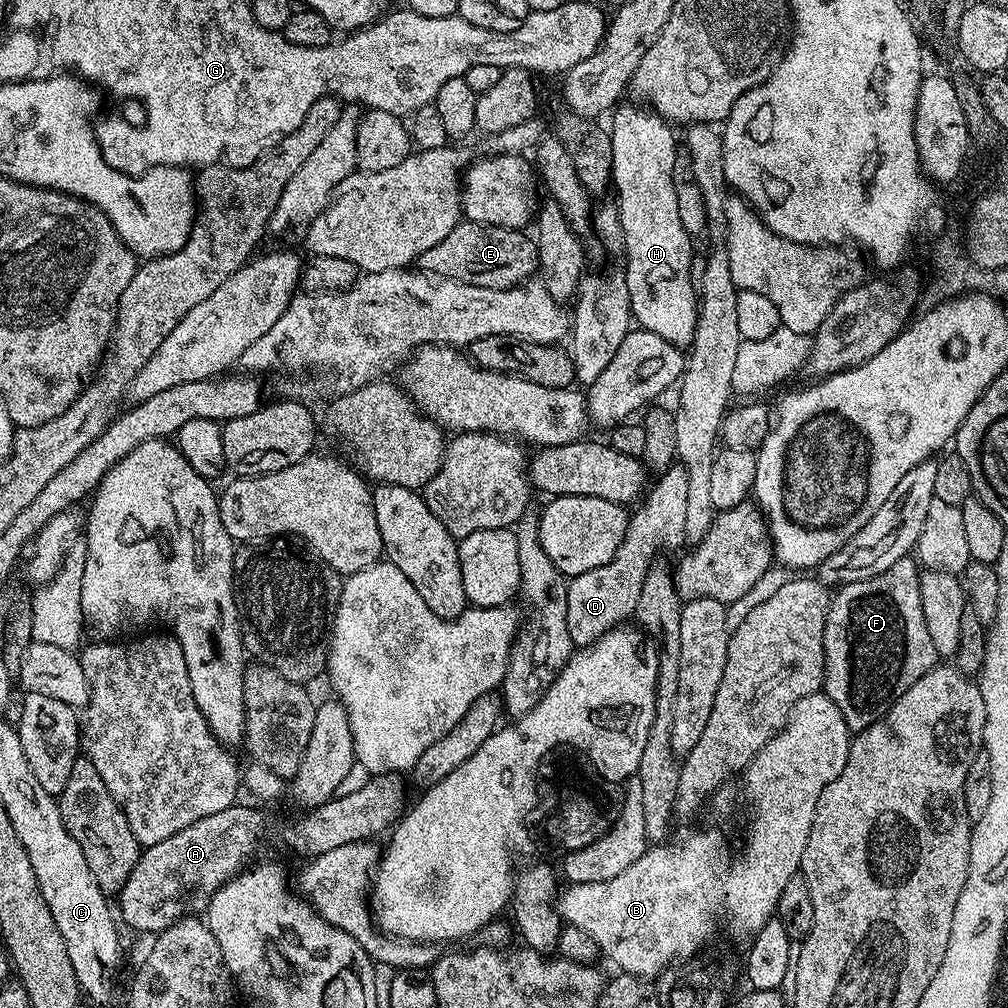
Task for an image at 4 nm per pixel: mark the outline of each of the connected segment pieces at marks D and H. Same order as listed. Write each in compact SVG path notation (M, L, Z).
M673 466L663 469L659 476L660 481L647 489L644 505L629 515L626 538L622 538L618 554L614 554L606 566L586 570L586 574L568 580L566 630L570 630L573 645L592 644L610 629L621 627L627 621L624 619L635 613L642 594L642 582L646 582L646 574L659 557L656 555L663 548L676 548L685 543L688 471L683 466Z
M631 103L622 105L620 109L617 107L611 113L613 116L610 135L614 192L616 188L614 203L620 209L624 234L625 260L622 271L626 290L630 294L632 319L639 327L658 334L658 338L666 338L666 342L684 350L691 345L696 333L698 288L694 283L694 276L691 276L694 240L686 234L682 221L678 219L678 198L674 194L674 162L678 151L678 136L676 140L672 133L673 125L664 117L639 103Z

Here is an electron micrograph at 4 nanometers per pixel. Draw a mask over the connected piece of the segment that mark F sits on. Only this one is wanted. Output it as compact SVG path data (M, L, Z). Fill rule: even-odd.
M911 555L894 562L890 570L882 570L874 578L845 584L831 597L824 627L824 687L823 691L838 706L849 733L855 734L878 722L926 674L937 667L938 657L934 642L926 630L926 614L922 614L920 573L917 561Z

